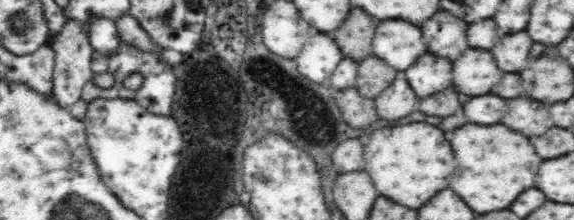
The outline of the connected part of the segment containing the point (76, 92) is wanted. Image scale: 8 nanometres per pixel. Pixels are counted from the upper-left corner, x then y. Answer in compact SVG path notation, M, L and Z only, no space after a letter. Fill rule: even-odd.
M68 19L61 32L57 33L51 41L51 45L55 51L55 64L52 74L52 81L54 82L53 97L55 97L56 104L59 107L69 110L75 102L81 99L83 86L94 76L89 68L94 50L89 42L85 26L73 19Z

